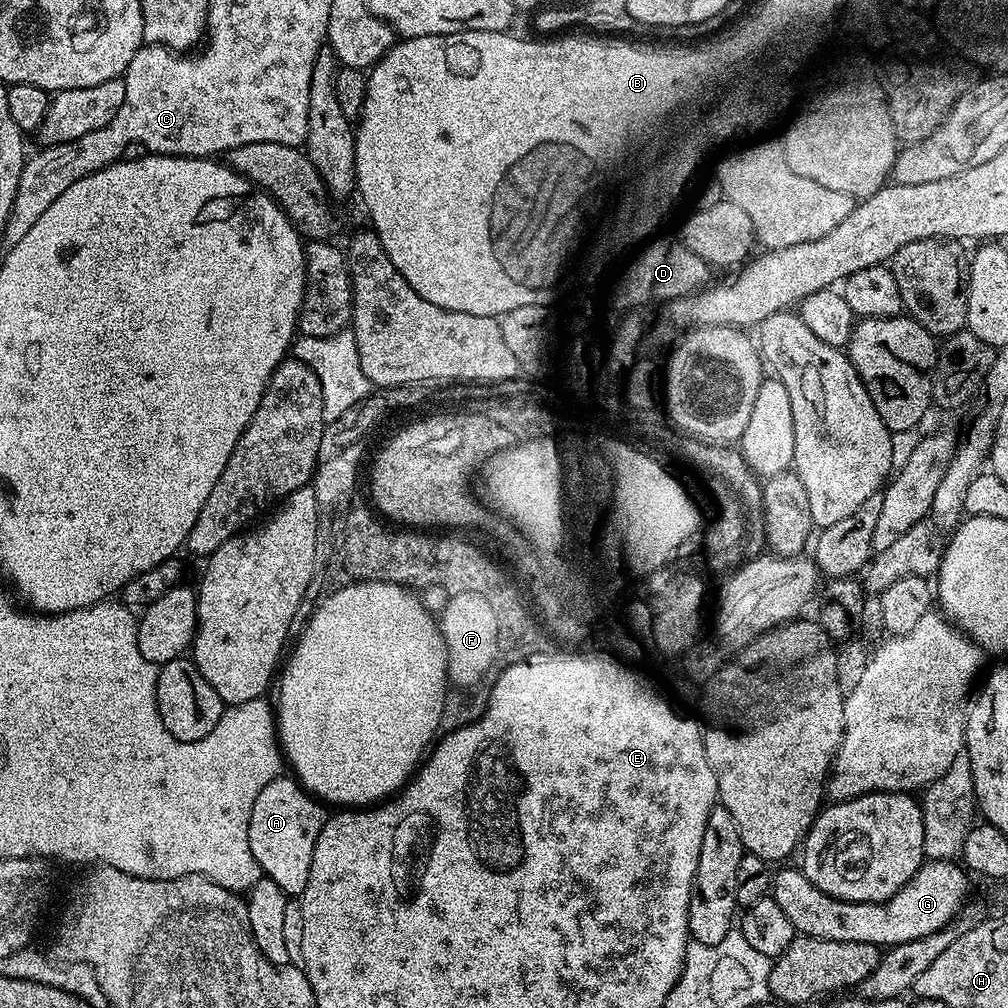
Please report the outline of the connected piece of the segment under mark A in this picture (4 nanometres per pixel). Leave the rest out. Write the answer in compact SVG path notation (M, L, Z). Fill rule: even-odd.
M281 774L262 789L262 794L258 794L258 799L254 801L254 810L250 810L250 854L254 854L261 873L273 880L290 898L299 898L306 890L306 882L310 878L310 862L314 858L314 842L318 842L318 834L326 819L323 807L325 805L305 791L291 775Z

